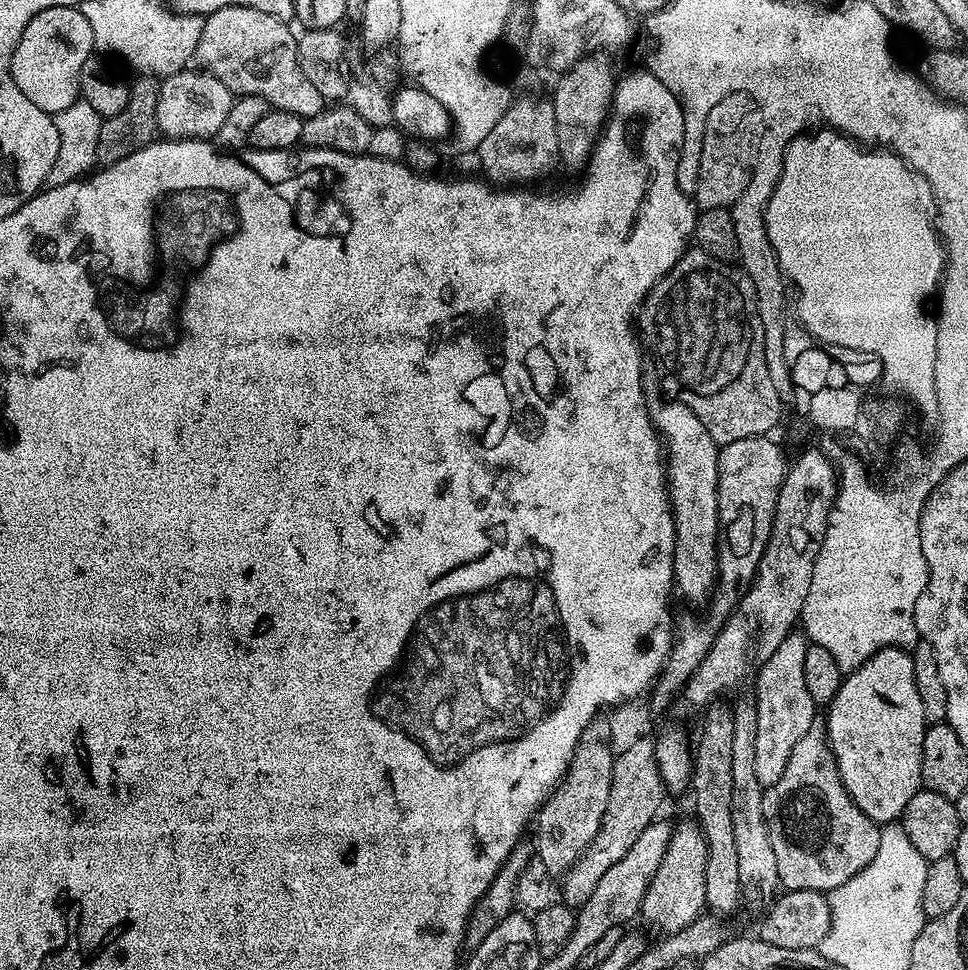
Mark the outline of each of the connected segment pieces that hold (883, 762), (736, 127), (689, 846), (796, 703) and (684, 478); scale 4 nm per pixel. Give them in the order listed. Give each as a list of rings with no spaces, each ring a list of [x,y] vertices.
[[[899,646],[879,647],[879,650],[868,659],[862,666],[858,667],[852,673],[849,673],[843,683],[840,684],[838,694],[827,705],[827,718],[824,718],[825,732],[828,735],[828,742],[835,755],[836,765],[839,768],[839,776],[842,778],[843,785],[846,786],[847,793],[850,794],[852,800],[860,810],[872,821],[884,826],[889,823],[895,823],[903,817],[906,803],[910,802],[910,798],[918,791],[921,791],[923,780],[921,778],[922,766],[922,742],[925,741],[925,730],[928,727],[925,718],[925,710],[922,707],[922,698],[919,697],[917,682],[914,681],[914,668],[911,653],[907,649]]]
[[[732,88],[732,92],[716,96],[716,104],[712,104],[708,116],[704,116],[704,132],[700,132],[700,140],[696,140],[696,180],[692,188],[685,190],[689,200],[700,210],[726,208],[733,212],[740,208],[740,200],[748,196],[748,188],[752,188],[752,180],[756,180],[764,144],[768,144],[768,116],[764,116],[764,104],[760,104],[752,92],[744,92],[744,88]]]
[[[695,822],[679,824],[672,833],[672,841],[662,858],[662,866],[654,878],[640,907],[640,916],[660,934],[681,932],[690,922],[702,915],[706,908],[706,838]]]
[[[793,630],[774,650],[772,654],[760,664],[755,673],[756,713],[758,714],[758,734],[756,735],[757,773],[758,782],[766,789],[774,786],[778,778],[782,778],[782,770],[786,770],[786,762],[790,762],[790,750],[810,730],[812,724],[817,723],[818,705],[810,698],[810,690],[806,690],[806,650],[809,639],[803,631]]]
[[[655,375],[644,378],[644,394],[648,397],[648,413],[662,437],[666,449],[668,497],[672,500],[672,517],[676,523],[674,554],[675,587],[692,604],[711,601],[718,581],[718,549],[720,515],[718,514],[718,458],[720,448],[710,438],[706,426],[698,422],[698,414],[676,398],[663,398]]]

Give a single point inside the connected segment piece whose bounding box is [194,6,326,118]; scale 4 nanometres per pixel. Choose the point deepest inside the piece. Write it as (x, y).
(255, 55)

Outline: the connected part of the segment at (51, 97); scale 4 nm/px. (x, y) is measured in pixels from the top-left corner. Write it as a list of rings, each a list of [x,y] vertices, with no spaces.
[[[79,7],[47,8],[33,18],[26,30],[22,30],[10,71],[18,90],[22,90],[38,110],[55,114],[81,99],[82,62],[93,55],[94,49],[93,31]]]

